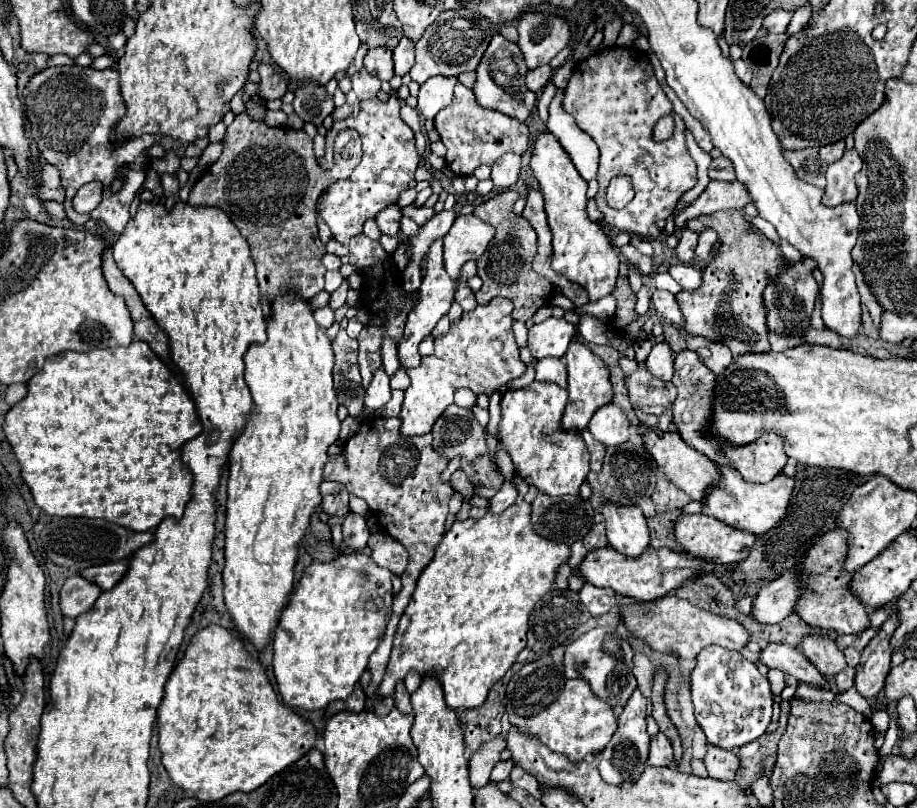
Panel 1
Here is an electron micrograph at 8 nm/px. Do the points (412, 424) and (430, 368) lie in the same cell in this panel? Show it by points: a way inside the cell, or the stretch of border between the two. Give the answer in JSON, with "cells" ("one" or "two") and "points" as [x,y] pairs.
{"cells":"one","points":[[418,422]]}

